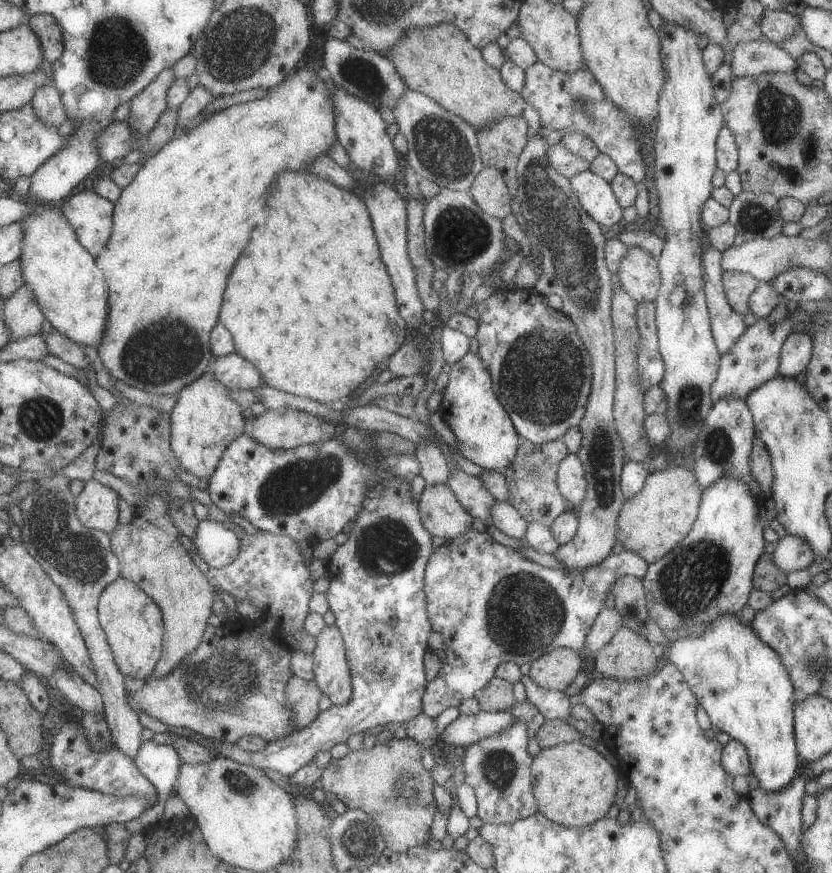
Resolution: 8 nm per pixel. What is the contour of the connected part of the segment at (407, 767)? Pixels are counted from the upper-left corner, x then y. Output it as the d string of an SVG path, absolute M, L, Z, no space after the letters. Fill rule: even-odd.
M406 736L404 739L393 737L386 743L376 742L372 749L362 748L359 751L351 751L343 758L332 759L329 767L323 770L321 781L323 791L330 792L331 796L337 798L348 809L361 809L375 819L382 830L386 845L396 853L407 853L416 846L427 846L429 836L429 824L433 822L435 814L435 802L433 802L433 779L429 770L422 765L422 746Z

